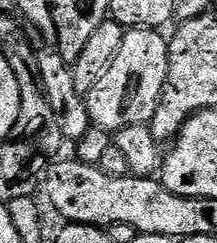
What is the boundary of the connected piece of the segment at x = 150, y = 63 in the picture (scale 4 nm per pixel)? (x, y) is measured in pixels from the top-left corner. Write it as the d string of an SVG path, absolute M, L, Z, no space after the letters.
M127 29L124 43L120 43L120 51L116 51L116 59L112 59L108 71L96 79L92 91L84 95L87 114L97 128L117 131L153 122L167 92L170 46L167 38L162 35L157 29Z

